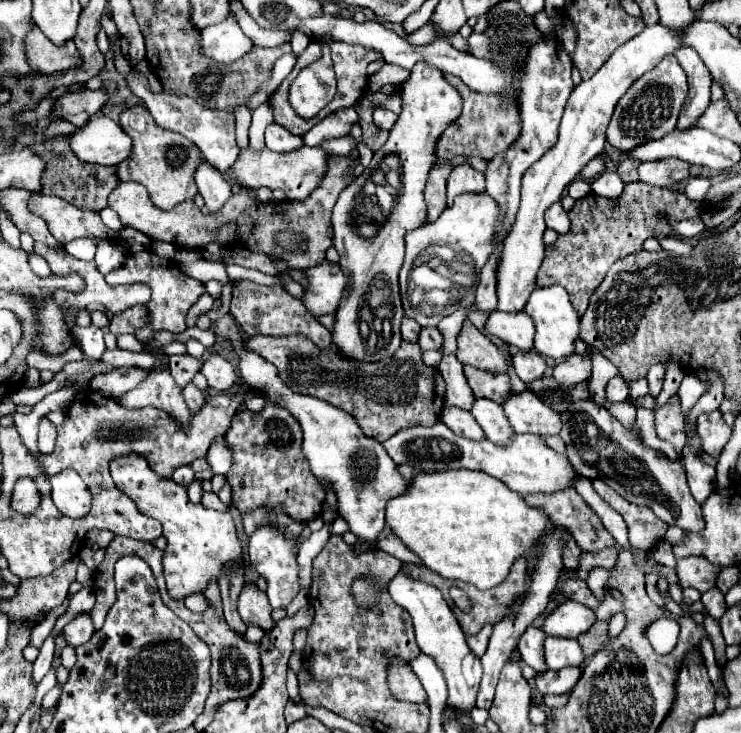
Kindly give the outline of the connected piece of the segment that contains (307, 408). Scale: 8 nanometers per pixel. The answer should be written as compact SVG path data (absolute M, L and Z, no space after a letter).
M224 314L216 320L212 320L210 330L216 336L224 336L228 342L232 342L234 352L238 354L238 372L240 372L242 380L250 388L256 388L262 394L266 394L266 398L272 404L288 410L298 420L298 424L304 432L302 452L310 464L312 474L320 480L326 480L332 486L332 490L338 498L338 514L348 522L350 532L354 536L358 536L358 542L352 546L352 550L356 554L374 550L376 540L384 528L386 500L392 498L392 494L400 494L400 490L404 490L404 486L408 486L408 482L398 474L392 458L386 454L382 442L366 436L360 430L360 426L352 414L348 414L336 406L330 406L328 402L322 402L318 398L292 392L280 380L276 366L268 364L264 358L260 358L256 352L252 352L244 346L244 338L240 336L240 330L230 314Z

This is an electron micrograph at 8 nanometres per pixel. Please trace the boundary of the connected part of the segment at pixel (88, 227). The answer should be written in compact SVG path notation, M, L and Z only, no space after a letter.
M30 196L28 208L32 214L40 216L46 224L52 236L64 244L74 238L104 238L119 240L118 230L108 228L98 212L82 210L78 206L68 204L62 198L56 196Z

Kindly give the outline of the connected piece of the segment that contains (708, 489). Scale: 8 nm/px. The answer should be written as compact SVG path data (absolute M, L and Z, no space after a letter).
M696 434L692 436L692 442L684 446L684 468L686 468L686 476L688 476L688 486L690 486L690 492L694 496L694 500L698 504L704 504L704 500L712 494L714 490L714 484L716 484L716 470L702 464L698 458L696 458L696 452L700 450L700 440L696 438Z

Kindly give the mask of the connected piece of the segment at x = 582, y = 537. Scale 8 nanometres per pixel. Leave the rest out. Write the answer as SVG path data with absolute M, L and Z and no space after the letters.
M564 488L564 490L552 492L552 494L526 494L522 498L524 498L524 502L528 502L528 506L544 510L544 514L550 518L550 522L554 526L570 528L572 536L576 538L576 542L582 550L602 550L606 546L614 546L614 538L602 526L602 520L596 516L594 510L588 508L588 504L582 500L582 496L574 488L570 488L570 490Z

